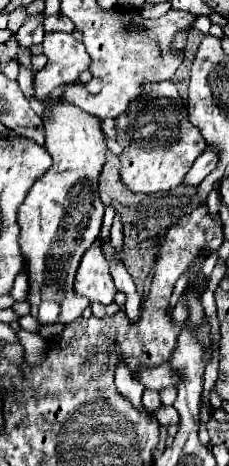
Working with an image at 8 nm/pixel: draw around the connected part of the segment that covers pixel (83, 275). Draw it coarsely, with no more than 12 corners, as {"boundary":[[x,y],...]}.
{"boundary":[[98,242],[82,256],[74,288],[104,306],[116,286]]}

